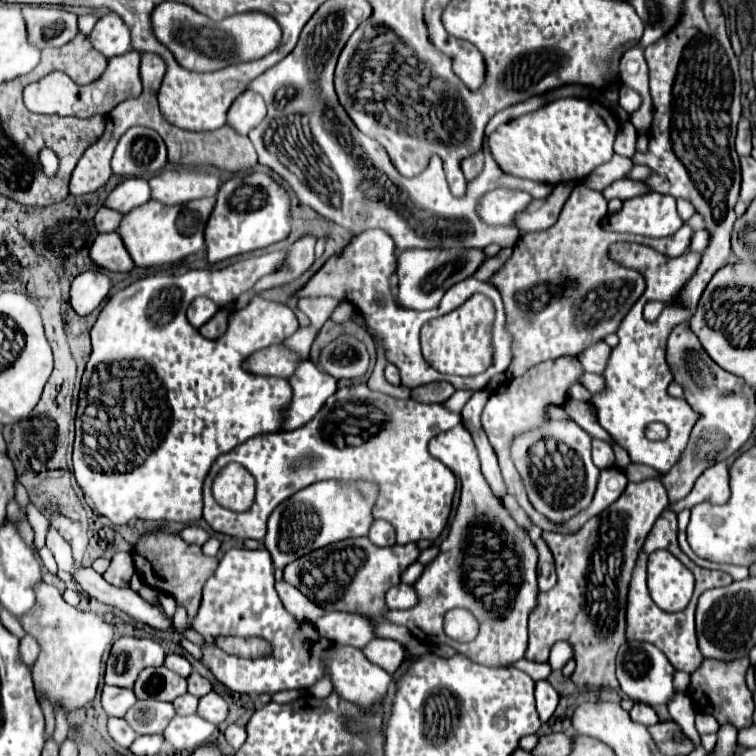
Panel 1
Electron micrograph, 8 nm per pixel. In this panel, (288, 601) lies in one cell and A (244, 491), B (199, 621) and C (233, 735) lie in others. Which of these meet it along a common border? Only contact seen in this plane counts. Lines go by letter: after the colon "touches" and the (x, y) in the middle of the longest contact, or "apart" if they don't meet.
A: apart
B: touches (287, 610)
C: apart

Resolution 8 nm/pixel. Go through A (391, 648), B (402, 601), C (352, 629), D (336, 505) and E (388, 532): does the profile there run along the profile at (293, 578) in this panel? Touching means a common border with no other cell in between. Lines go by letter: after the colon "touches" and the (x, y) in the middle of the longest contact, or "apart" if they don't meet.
A: touches (394, 639)
B: touches (385, 595)
C: touches (356, 614)
D: touches (323, 546)
E: touches (378, 545)

